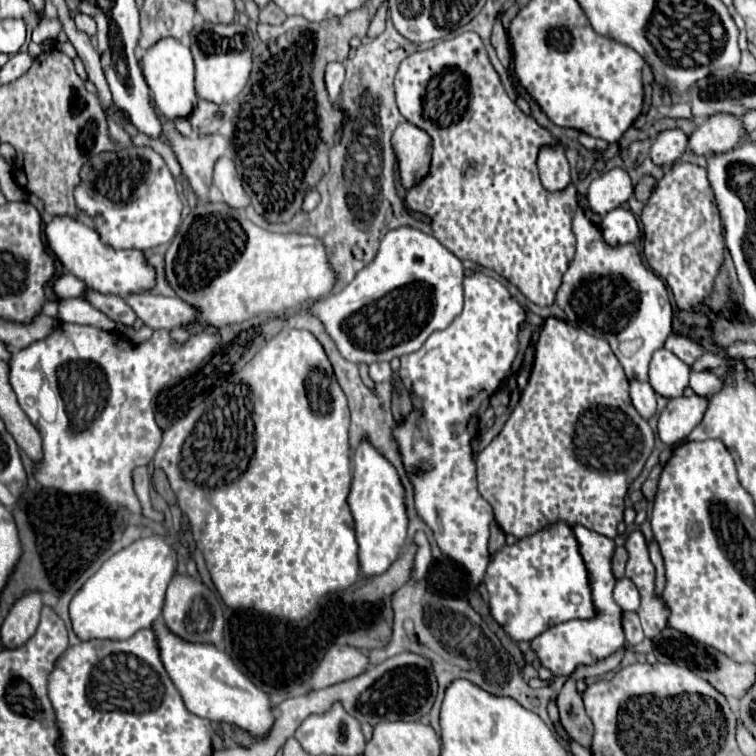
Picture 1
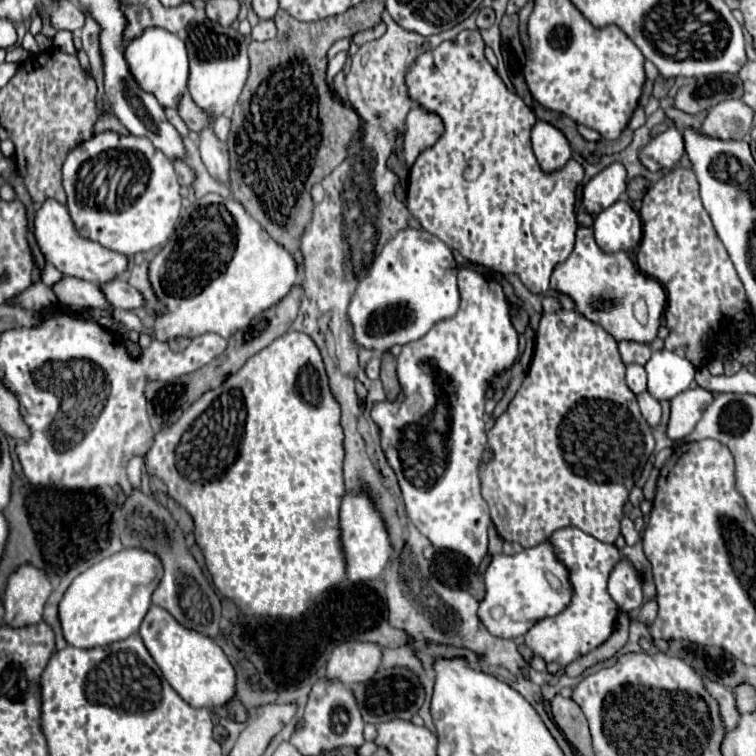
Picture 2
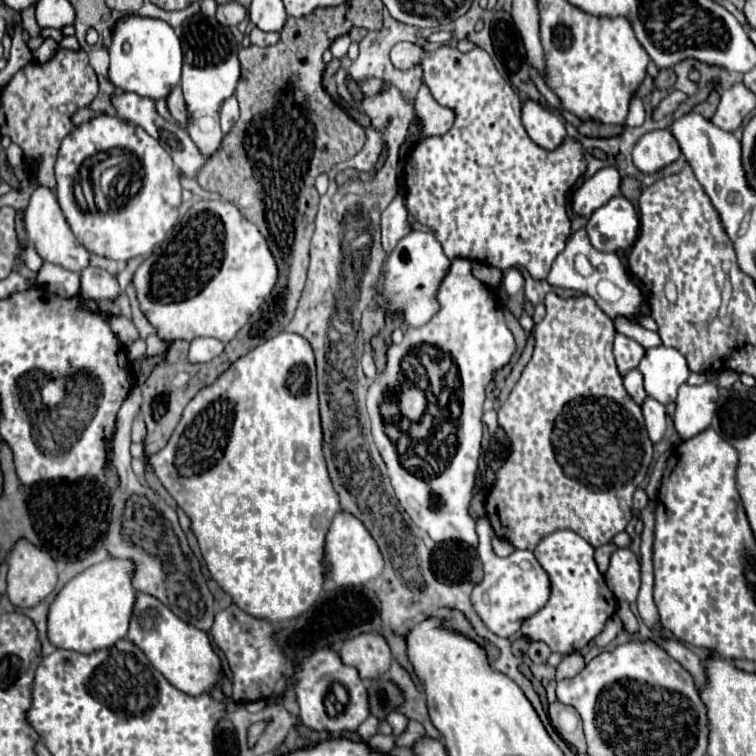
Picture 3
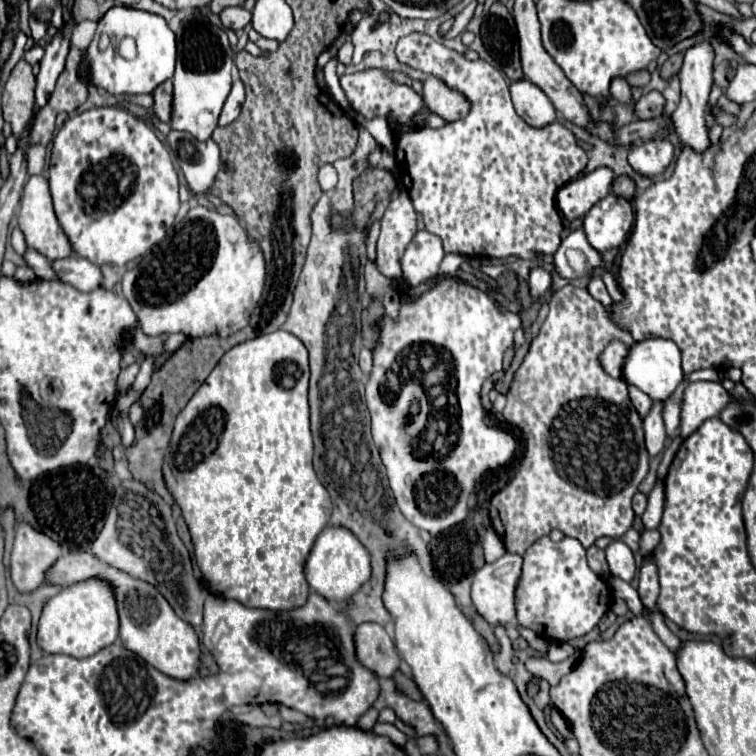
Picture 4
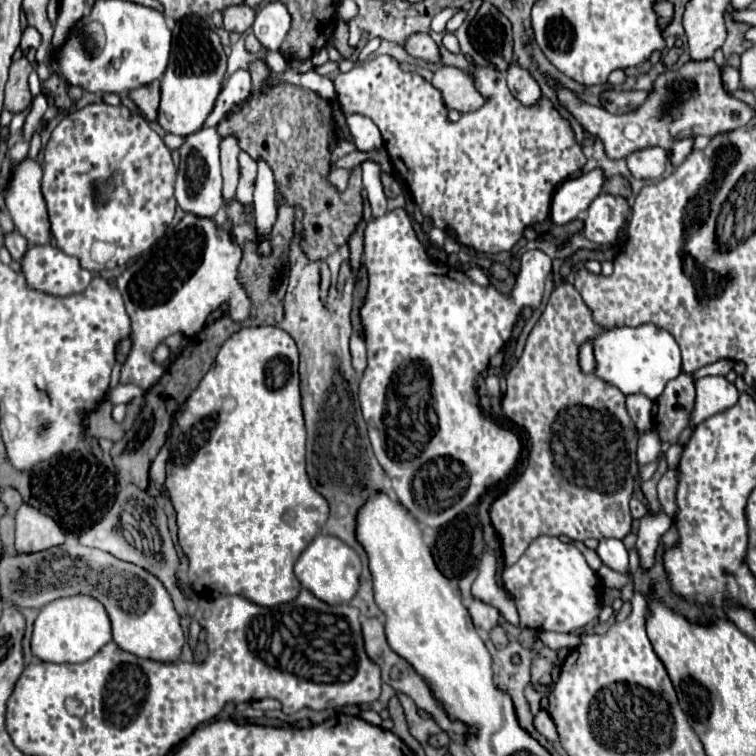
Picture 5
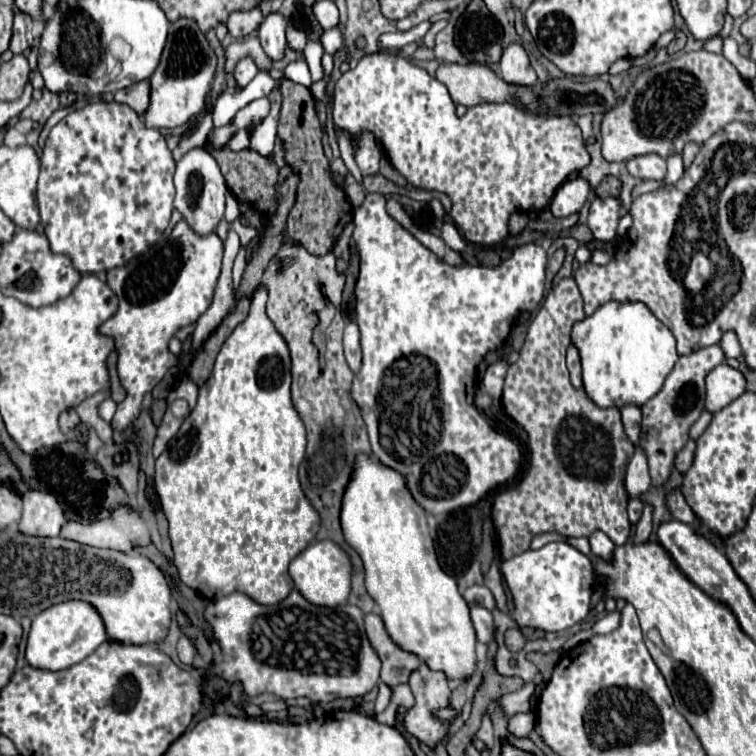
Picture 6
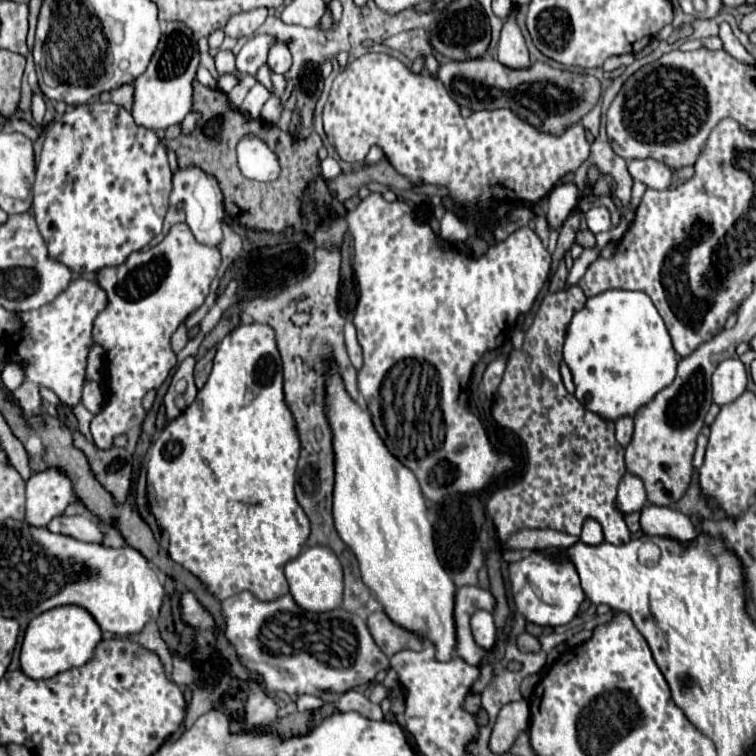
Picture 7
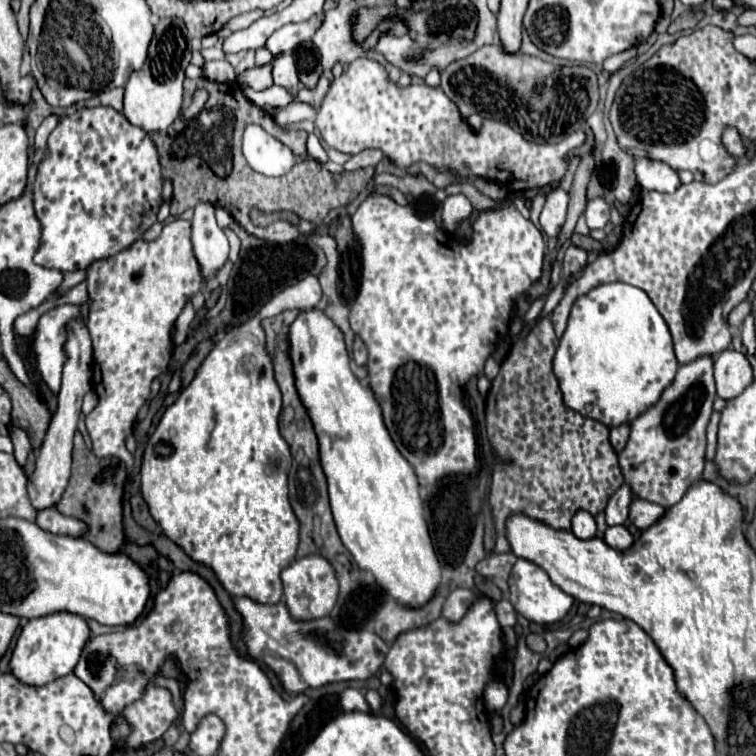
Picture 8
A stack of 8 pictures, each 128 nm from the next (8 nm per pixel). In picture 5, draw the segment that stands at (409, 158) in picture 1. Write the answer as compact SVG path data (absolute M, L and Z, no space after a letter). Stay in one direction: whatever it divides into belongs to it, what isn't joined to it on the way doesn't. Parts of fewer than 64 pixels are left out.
M442 66L434 72L432 84L442 92L444 104L458 112L478 110L486 100L480 96L474 84L474 76L454 66Z

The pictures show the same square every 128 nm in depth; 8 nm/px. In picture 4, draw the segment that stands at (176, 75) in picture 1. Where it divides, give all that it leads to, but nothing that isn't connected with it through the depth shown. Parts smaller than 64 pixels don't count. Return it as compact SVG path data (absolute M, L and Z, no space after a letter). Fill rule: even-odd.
M114 6L98 20L96 36L90 42L90 46L84 52L84 60L80 62L80 78L88 80L114 96L124 94L150 94L158 84L172 78L176 64L176 36L172 30L168 30L166 20L158 14L126 8L126 6ZM106 32L110 36L110 46L100 52L98 50L98 36ZM124 36L132 36L136 40L136 58L134 60L122 60L118 54L118 42Z

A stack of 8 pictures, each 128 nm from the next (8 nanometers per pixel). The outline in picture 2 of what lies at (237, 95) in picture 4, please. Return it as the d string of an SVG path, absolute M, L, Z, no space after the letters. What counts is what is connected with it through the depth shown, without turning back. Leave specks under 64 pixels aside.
M222 114L222 116L216 120L214 130L216 130L216 136L218 136L220 140L226 140L226 136L228 136L228 132L230 132L230 118Z

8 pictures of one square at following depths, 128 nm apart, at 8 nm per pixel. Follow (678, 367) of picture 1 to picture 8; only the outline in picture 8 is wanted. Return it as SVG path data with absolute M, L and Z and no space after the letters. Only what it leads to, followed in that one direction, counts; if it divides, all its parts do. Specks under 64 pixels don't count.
M600 284L580 296L570 310L566 330L554 354L554 374L564 396L564 404L586 418L598 420L608 428L630 424L660 400L664 388L672 384L678 370L678 360L672 348L668 324L648 298L648 294L630 284Z

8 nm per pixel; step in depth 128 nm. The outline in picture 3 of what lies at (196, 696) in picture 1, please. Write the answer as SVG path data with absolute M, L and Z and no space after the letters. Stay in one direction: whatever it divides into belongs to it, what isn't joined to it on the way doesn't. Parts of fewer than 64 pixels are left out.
M136 592L132 620L126 638L132 640L148 656L150 664L158 672L162 672L172 686L176 686L178 690L190 696L200 696L202 692L210 692L214 682L220 678L222 672L220 658L214 652L208 634L194 628L192 624L182 622L168 606L164 606L154 596Z

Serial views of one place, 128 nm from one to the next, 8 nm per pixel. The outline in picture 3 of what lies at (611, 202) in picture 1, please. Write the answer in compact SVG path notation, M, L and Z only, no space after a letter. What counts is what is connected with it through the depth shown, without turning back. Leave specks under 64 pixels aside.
M614 166L598 170L594 176L584 180L584 184L572 194L572 210L578 216L590 218L590 214L604 206L612 196L620 194L620 174Z

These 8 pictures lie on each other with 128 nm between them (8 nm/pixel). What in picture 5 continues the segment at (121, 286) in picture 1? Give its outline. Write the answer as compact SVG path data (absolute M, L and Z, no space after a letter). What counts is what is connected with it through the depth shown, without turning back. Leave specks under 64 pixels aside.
M28 158L28 160L22 160L20 164L16 164L10 170L10 178L8 178L6 188L4 188L4 204L6 204L6 210L12 216L12 222L14 222L16 230L30 244L48 244L52 240L48 210L46 210L46 202L42 198L40 182L42 182L42 166L36 160Z

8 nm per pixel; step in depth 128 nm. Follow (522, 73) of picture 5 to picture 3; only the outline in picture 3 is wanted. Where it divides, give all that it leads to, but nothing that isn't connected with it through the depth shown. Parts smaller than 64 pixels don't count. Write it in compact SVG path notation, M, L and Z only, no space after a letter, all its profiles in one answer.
M522 98L522 124L528 136L542 148L554 150L566 136L564 120L542 102Z

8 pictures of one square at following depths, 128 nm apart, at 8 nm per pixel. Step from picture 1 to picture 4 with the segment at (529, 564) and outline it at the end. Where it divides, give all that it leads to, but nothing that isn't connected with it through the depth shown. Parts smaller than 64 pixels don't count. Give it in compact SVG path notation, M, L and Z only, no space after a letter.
M504 554L500 560L492 564L484 564L476 574L474 574L474 584L472 584L472 604L476 606L478 614L492 626L506 626L516 620L516 608L514 608L514 590L516 582L522 570L522 556L518 554Z

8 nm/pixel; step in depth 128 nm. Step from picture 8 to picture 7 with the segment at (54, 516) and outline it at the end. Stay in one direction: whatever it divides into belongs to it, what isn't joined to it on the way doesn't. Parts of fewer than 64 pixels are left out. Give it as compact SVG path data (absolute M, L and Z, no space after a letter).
M56 516L56 520L52 520L48 524L48 530L54 530L66 536L72 536L76 540L82 542L100 542L102 540L102 532L100 526L90 518L90 516Z

